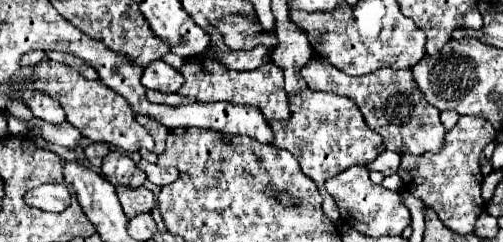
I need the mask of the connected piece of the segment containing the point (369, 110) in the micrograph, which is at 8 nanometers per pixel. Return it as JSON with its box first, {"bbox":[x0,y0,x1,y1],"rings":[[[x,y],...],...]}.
{"bbox":[301,57,445,155],"rings":[[[313,57],[301,69],[301,77],[307,81],[311,91],[327,91],[353,99],[365,117],[365,123],[383,137],[385,149],[399,155],[423,155],[441,151],[445,127],[439,121],[439,111],[425,101],[421,91],[417,91],[417,83],[413,81],[409,69],[381,67],[379,71],[373,71],[369,75],[351,77],[341,69],[333,67],[327,59]]]}

